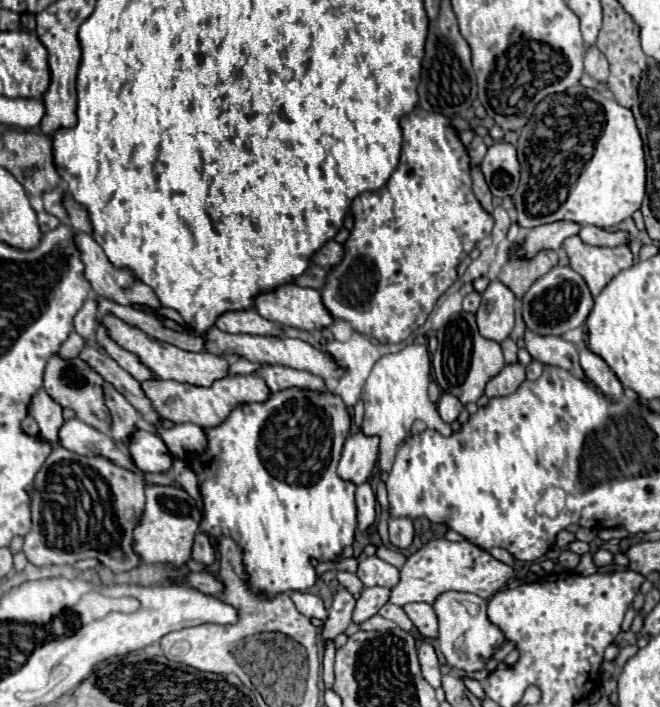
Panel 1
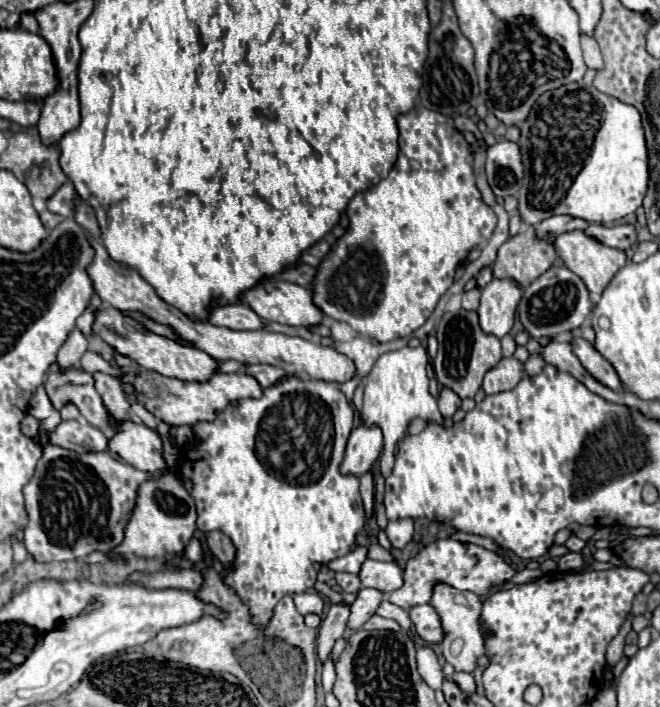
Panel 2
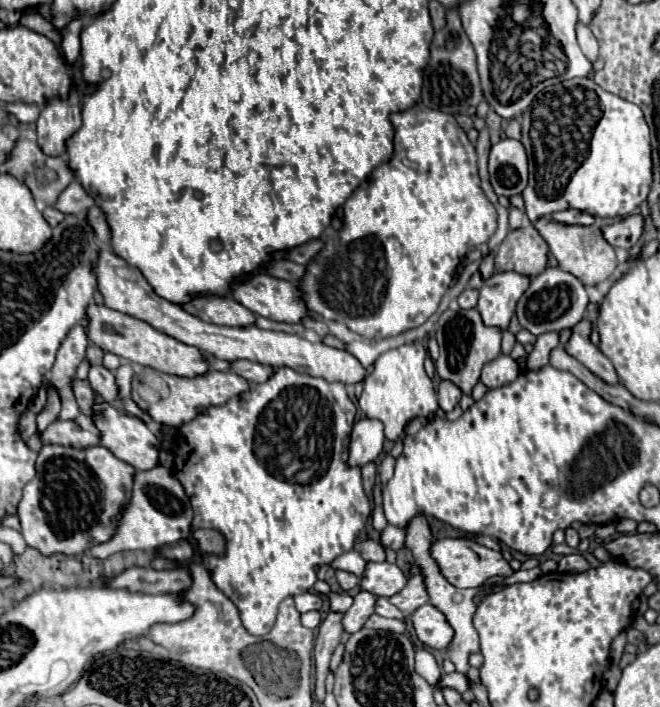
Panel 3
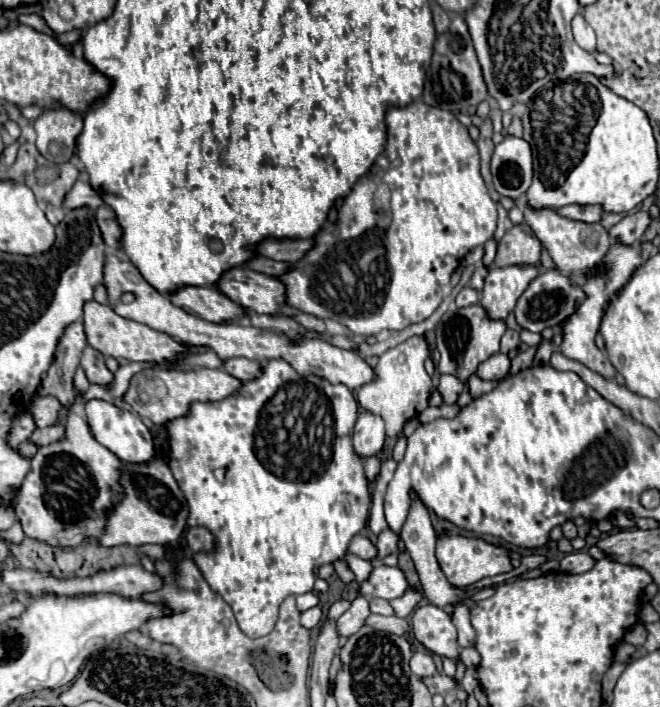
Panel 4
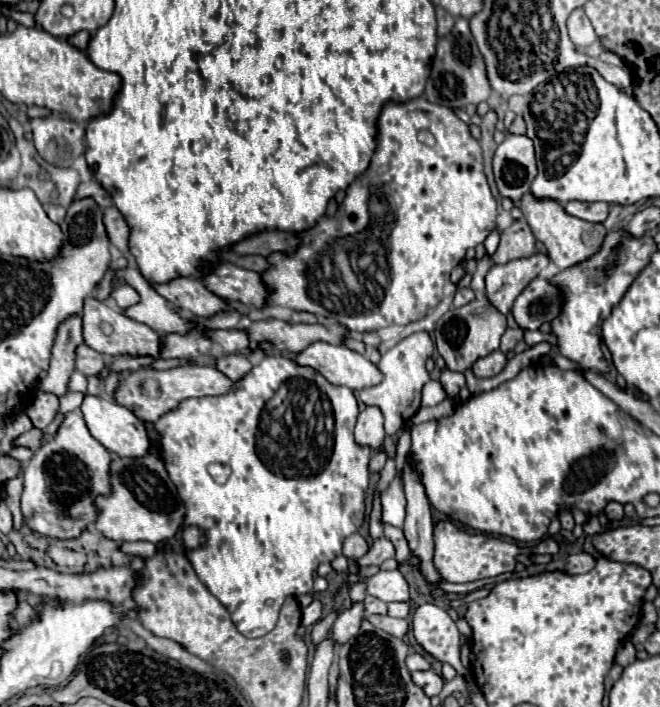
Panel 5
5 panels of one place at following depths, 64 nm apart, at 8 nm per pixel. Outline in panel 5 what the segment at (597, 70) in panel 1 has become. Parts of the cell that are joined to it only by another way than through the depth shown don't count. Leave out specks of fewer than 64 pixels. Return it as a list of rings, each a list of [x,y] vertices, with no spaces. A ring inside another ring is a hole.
[[[584,8],[572,10],[572,14],[566,20],[566,28],[568,28],[570,40],[576,46],[590,46],[596,40],[596,32],[594,32],[588,16],[584,14]]]

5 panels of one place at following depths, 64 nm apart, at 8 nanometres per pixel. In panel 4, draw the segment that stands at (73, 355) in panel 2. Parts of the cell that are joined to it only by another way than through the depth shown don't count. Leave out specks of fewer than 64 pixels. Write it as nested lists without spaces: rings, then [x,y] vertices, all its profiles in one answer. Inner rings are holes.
[[[76,320],[76,324],[70,324],[64,330],[64,336],[60,336],[60,344],[56,346],[54,352],[54,362],[44,382],[40,382],[38,388],[40,396],[52,394],[60,400],[62,406],[70,406],[74,402],[76,390],[72,386],[72,378],[74,378],[74,370],[78,368],[84,346],[86,346],[84,326],[82,320]]]

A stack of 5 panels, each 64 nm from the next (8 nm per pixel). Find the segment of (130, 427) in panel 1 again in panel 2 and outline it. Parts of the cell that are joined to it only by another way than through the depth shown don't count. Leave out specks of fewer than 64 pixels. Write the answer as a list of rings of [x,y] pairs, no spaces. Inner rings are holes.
[[[94,372],[94,386],[106,406],[108,412],[112,412],[112,418],[114,422],[122,422],[122,420],[128,420],[128,400],[126,400],[126,394],[122,390],[122,384],[120,380],[116,380],[114,376],[108,376],[104,372]]]

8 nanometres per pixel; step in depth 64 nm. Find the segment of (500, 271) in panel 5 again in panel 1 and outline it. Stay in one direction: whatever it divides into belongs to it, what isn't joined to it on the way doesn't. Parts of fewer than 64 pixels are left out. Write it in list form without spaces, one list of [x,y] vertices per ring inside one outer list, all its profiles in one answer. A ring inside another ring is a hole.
[[[494,280],[482,292],[482,304],[476,312],[480,334],[488,340],[502,342],[514,328],[514,292],[502,282]]]

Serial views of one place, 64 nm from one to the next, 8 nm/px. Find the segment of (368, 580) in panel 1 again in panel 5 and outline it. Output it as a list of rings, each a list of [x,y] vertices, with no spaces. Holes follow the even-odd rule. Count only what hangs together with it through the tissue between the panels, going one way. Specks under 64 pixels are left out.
[[[400,570],[392,572],[378,572],[368,582],[368,594],[382,600],[382,602],[408,602],[408,582],[400,574]]]

